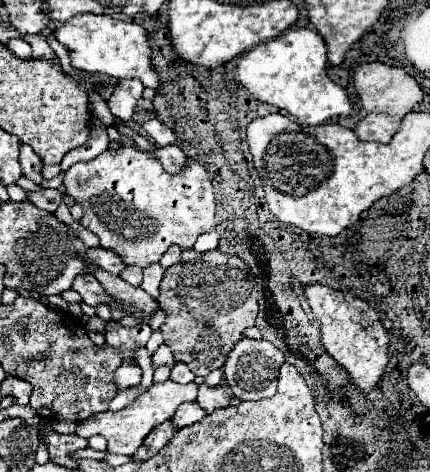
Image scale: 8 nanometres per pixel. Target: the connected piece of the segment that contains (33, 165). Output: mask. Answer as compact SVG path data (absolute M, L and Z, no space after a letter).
M22 145L20 147L20 165L22 165L22 173L32 179L34 183L42 183L44 181L44 175L42 175L42 161L40 157L28 147L28 145Z

